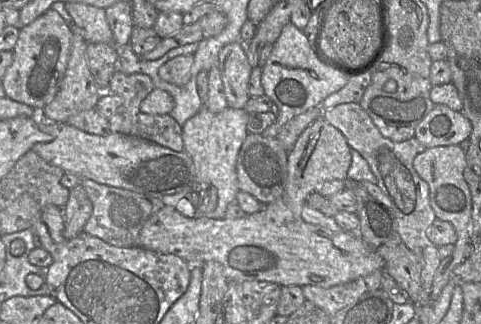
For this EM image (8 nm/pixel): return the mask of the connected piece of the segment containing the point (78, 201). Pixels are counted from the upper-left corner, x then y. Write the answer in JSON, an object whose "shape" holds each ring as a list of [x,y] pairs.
{"shape":[[[82,183],[70,189],[68,202],[63,208],[63,235],[66,239],[73,239],[84,231],[92,210],[93,204]]]}

